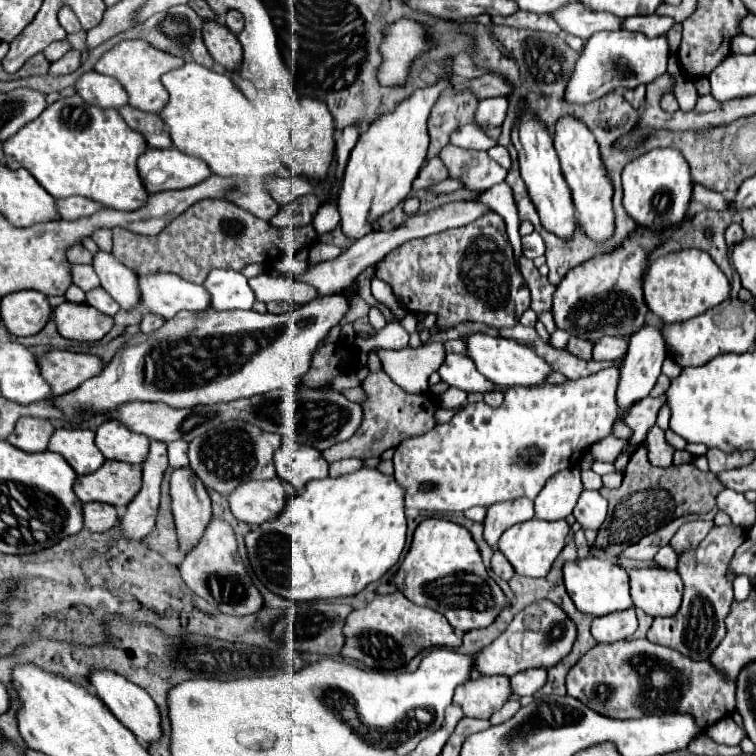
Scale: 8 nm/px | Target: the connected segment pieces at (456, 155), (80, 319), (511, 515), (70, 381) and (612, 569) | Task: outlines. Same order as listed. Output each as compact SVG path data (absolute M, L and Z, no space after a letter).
M446 145L440 151L440 159L444 161L450 179L462 181L464 187L474 193L486 191L506 179L506 169L492 161L486 151Z
M64 301L54 309L54 321L62 337L76 341L100 341L114 325L114 319L104 317L98 309L70 301Z
M514 499L506 503L496 503L488 507L488 515L484 519L484 539L492 549L496 549L500 535L522 521L528 521L534 517L534 505L528 499Z
M48 351L38 357L38 363L42 377L52 387L52 395L64 395L104 369L100 357L72 351Z
M586 557L586 559L570 561L564 565L564 583L576 609L592 617L602 617L608 613L634 607L632 597L630 597L630 579L628 579L626 569L618 563L618 559Z

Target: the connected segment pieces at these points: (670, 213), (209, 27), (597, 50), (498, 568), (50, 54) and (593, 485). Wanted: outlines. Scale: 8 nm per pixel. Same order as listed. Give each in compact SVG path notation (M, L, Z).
M652 149L640 155L636 161L630 161L622 171L624 187L624 209L628 215L644 227L666 229L684 219L688 203L692 199L692 177L684 155L676 149Z
M204 21L202 35L204 35L204 43L216 63L220 63L228 71L236 69L240 65L242 45L240 45L238 37L224 23Z
M624 29L596 33L584 45L574 75L566 87L566 99L570 103L588 103L612 89L632 89L636 85L646 85L666 73L666 61L668 61L666 35L660 37L644 37L642 33L628 35L628 31Z
M494 551L494 557L492 557L492 569L494 569L494 573L496 573L498 577L502 577L502 579L506 579L506 581L514 577L512 565L508 563L508 559L506 559L500 551Z
M62 39L62 41L56 41L56 43L52 43L52 45L48 45L46 49L44 49L44 55L50 59L50 61L56 61L56 59L60 59L66 51L70 51L72 49L72 45L66 41L66 39Z
M592 469L582 471L582 483L584 483L584 487L590 487L590 489L600 489L600 487L602 487L602 479L600 479L600 475L594 473Z

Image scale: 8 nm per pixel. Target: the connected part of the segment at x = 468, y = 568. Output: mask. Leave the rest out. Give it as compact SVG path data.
M424 519L416 527L410 551L398 567L394 583L412 603L442 613L456 631L488 627L506 607L506 595L488 575L472 535L446 519Z

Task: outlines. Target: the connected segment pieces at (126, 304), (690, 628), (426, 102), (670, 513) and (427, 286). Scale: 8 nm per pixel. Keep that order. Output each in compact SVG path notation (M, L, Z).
M98 251L92 255L92 267L100 277L102 287L120 303L122 309L132 309L140 301L138 277L124 263L116 261L116 257L108 251Z
M736 525L714 527L696 549L688 549L688 553L678 555L676 569L684 581L682 605L676 615L654 619L648 631L648 641L676 649L682 655L692 657L694 661L706 661L710 657L710 653L718 647L718 643L726 635L724 617L730 611L734 595L728 565L734 557L734 551L744 543L744 537L746 537L744 529L736 529Z
M444 71L438 75L432 87L414 91L410 97L400 101L392 113L384 113L358 137L356 147L350 153L344 183L340 189L338 211L342 217L342 231L350 237L364 237L372 231L372 221L404 201L412 189L422 163L426 161L426 151L430 143L428 135L428 117L438 101L440 93L452 87L454 73Z
M642 445L628 463L624 471L622 485L618 489L602 487L602 497L608 499L608 517L596 535L594 547L600 557L620 555L626 547L640 541L644 535L654 533L664 527L670 519L682 517L686 513L708 513L714 509L714 495L722 491L720 481L710 471L700 471L694 463L656 467L648 461L648 449Z
M492 211L464 227L406 241L376 265L376 277L392 285L410 313L436 313L440 329L460 321L514 327L530 307L530 291L514 265L504 219Z

